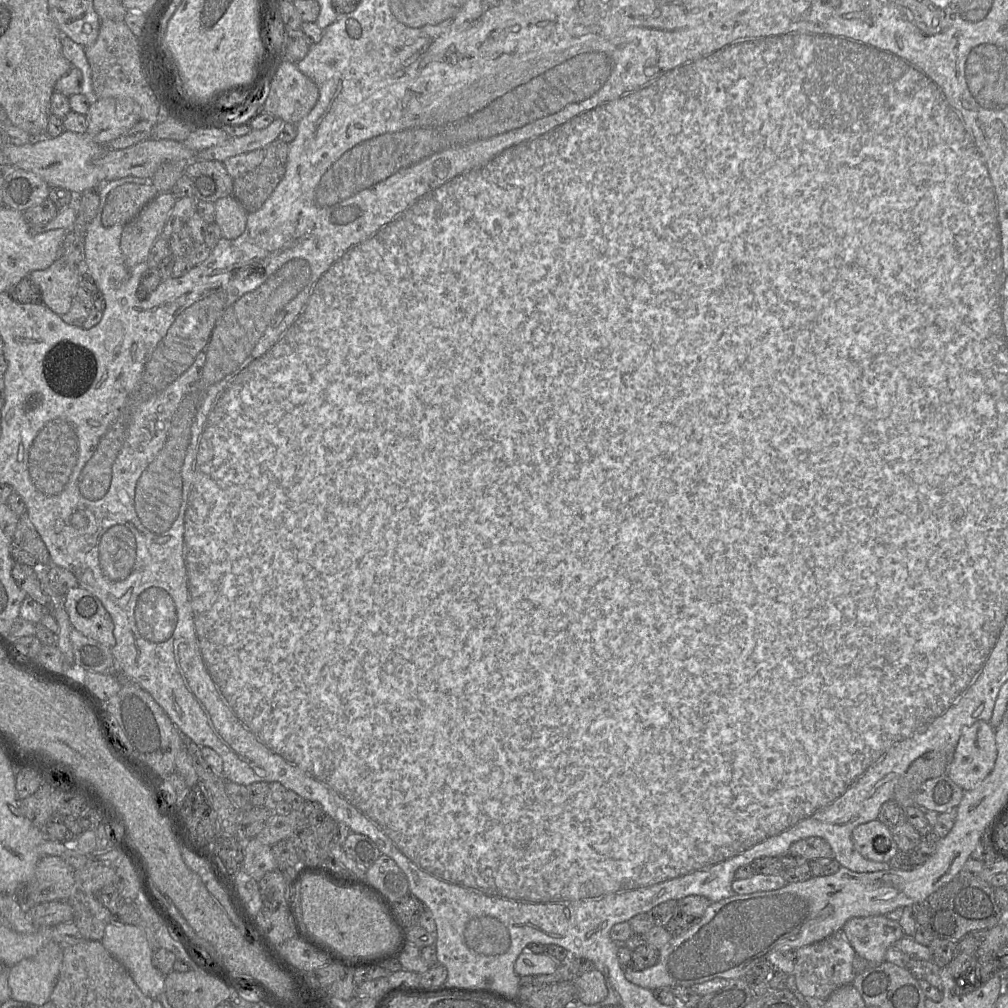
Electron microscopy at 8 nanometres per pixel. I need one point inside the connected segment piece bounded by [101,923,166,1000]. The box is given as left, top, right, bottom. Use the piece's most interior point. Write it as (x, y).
(128, 944)

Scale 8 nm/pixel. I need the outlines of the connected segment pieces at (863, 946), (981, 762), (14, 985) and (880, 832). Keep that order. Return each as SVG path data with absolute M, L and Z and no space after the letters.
M885 915L851 918L844 924L841 933L856 956L871 965L885 961L887 949L905 936L899 922Z
M977 721L962 727L946 775L963 791L969 791L992 771L996 757L995 729L989 722Z
M51 941L32 957L12 967L8 975L11 998L42 1006L50 1000L63 961L63 947Z
M877 819L856 826L851 839L856 851L873 862L888 863L898 852L890 828Z

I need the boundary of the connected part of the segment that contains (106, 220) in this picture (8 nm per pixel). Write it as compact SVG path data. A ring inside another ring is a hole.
M126 183L110 191L102 212L104 227L115 224L125 226L156 196L158 191L152 183Z

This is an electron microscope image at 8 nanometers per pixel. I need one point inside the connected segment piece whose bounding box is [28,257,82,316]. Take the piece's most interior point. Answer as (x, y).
(58, 283)

